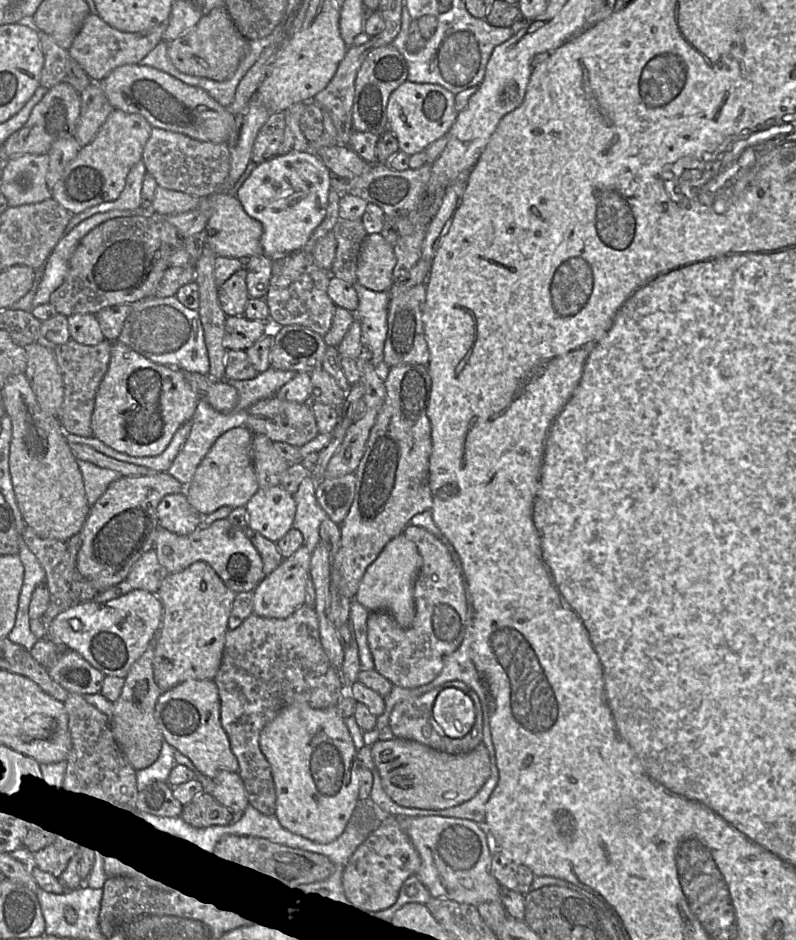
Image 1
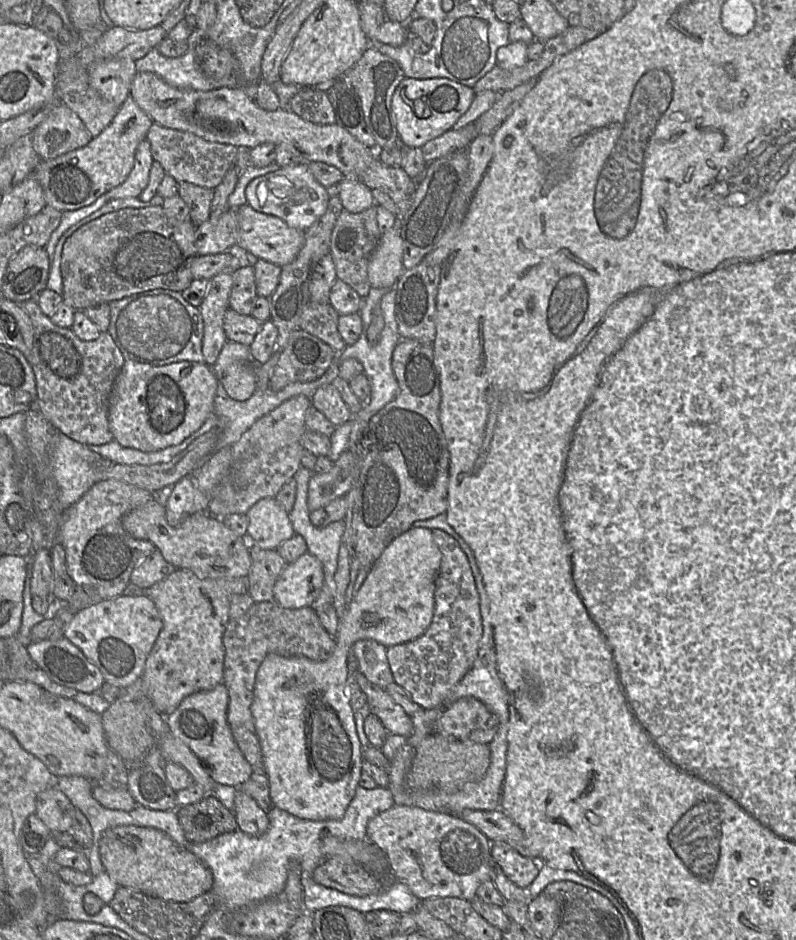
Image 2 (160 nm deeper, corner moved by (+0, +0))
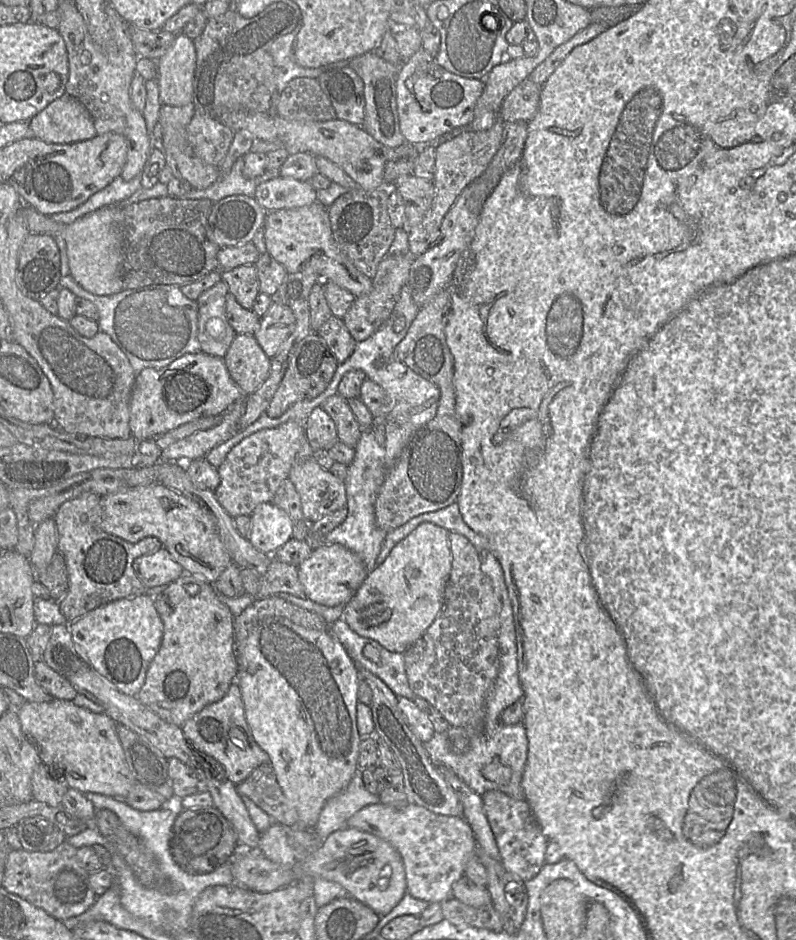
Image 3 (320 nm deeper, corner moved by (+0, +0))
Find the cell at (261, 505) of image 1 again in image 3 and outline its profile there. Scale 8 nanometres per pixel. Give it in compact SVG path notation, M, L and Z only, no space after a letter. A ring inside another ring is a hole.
M273 502L257 505L251 514L251 522L248 540L267 555L272 555L293 538L295 521Z

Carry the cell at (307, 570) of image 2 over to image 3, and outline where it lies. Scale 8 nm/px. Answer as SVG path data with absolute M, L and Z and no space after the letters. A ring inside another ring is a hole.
M337 543L315 546L310 556L297 567L297 571L305 597L330 607L346 605L368 576L362 560L351 550Z

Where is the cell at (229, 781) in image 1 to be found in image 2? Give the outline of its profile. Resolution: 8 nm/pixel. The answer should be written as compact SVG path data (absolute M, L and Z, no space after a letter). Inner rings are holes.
M241 788L237 789L234 813L240 830L252 836L262 836L269 829L268 813Z

